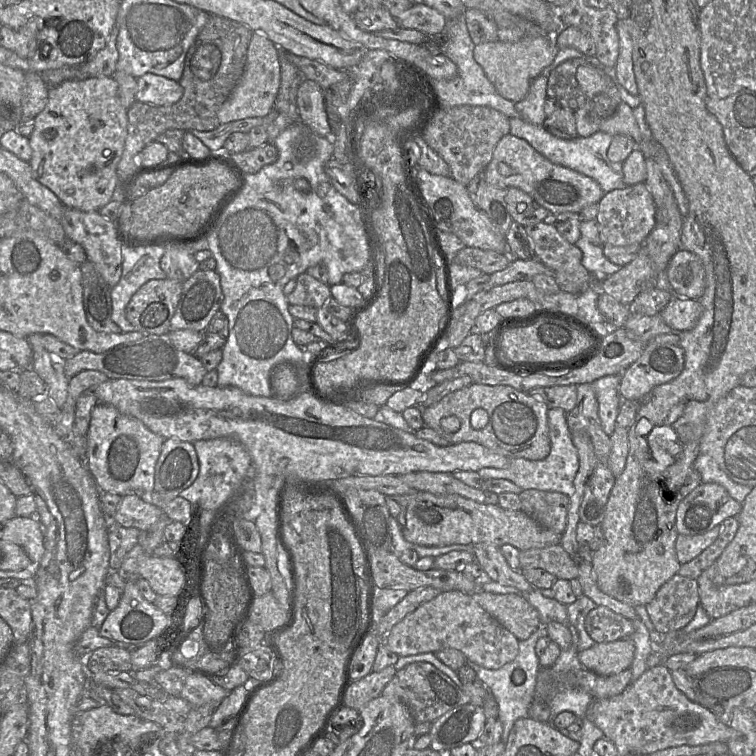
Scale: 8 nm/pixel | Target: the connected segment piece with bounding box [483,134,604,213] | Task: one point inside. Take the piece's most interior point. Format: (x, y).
(514, 163)

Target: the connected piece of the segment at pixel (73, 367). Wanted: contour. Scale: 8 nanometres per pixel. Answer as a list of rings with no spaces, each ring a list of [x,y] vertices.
[[[145,335],[136,342],[116,346],[101,354],[81,351],[64,362],[64,372],[68,378],[85,370],[102,372],[109,379],[116,380],[164,381],[182,378],[192,385],[200,385],[207,373],[198,357],[178,350],[168,335]]]

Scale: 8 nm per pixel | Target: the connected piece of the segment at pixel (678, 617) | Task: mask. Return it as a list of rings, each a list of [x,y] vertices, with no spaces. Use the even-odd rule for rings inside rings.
[[[677,573],[658,589],[653,600],[646,604],[645,608],[654,629],[665,636],[683,629],[693,619],[698,605],[700,602],[697,581]]]

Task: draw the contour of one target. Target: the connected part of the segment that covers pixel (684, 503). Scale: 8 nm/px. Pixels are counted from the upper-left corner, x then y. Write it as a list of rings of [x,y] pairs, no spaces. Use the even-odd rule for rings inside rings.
[[[700,483],[678,505],[676,511],[676,528],[679,534],[699,535],[722,524],[729,517],[737,517],[742,504],[733,499],[726,489],[717,483]]]

